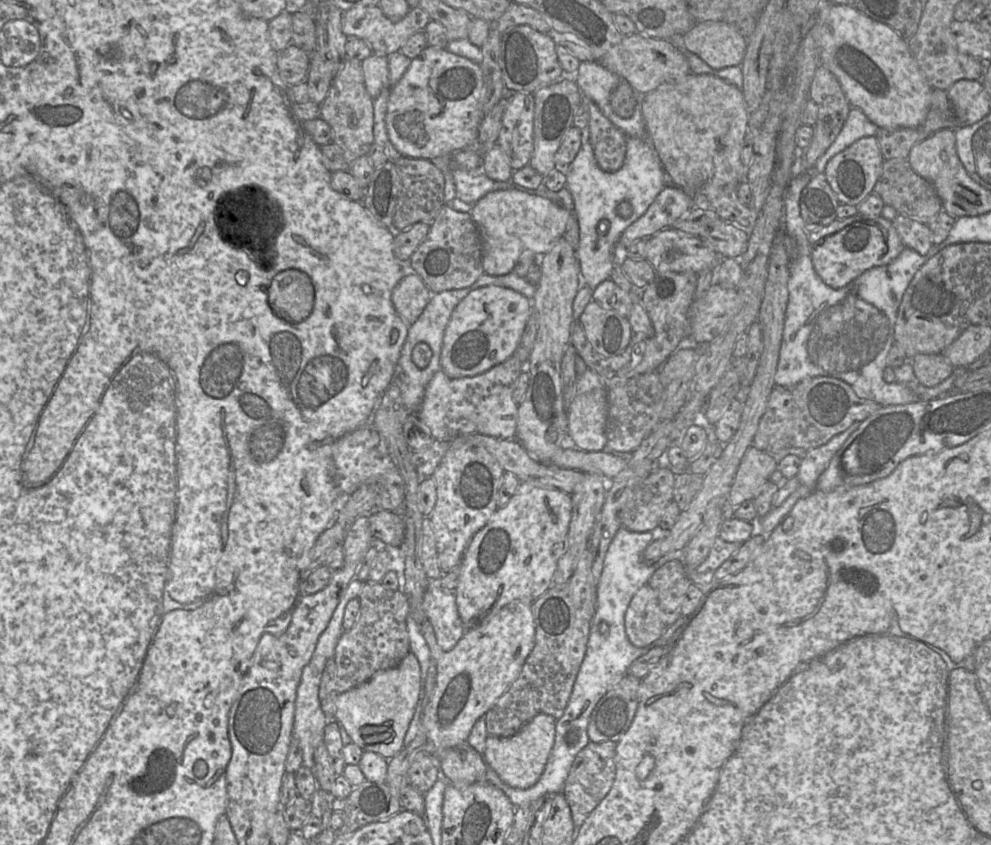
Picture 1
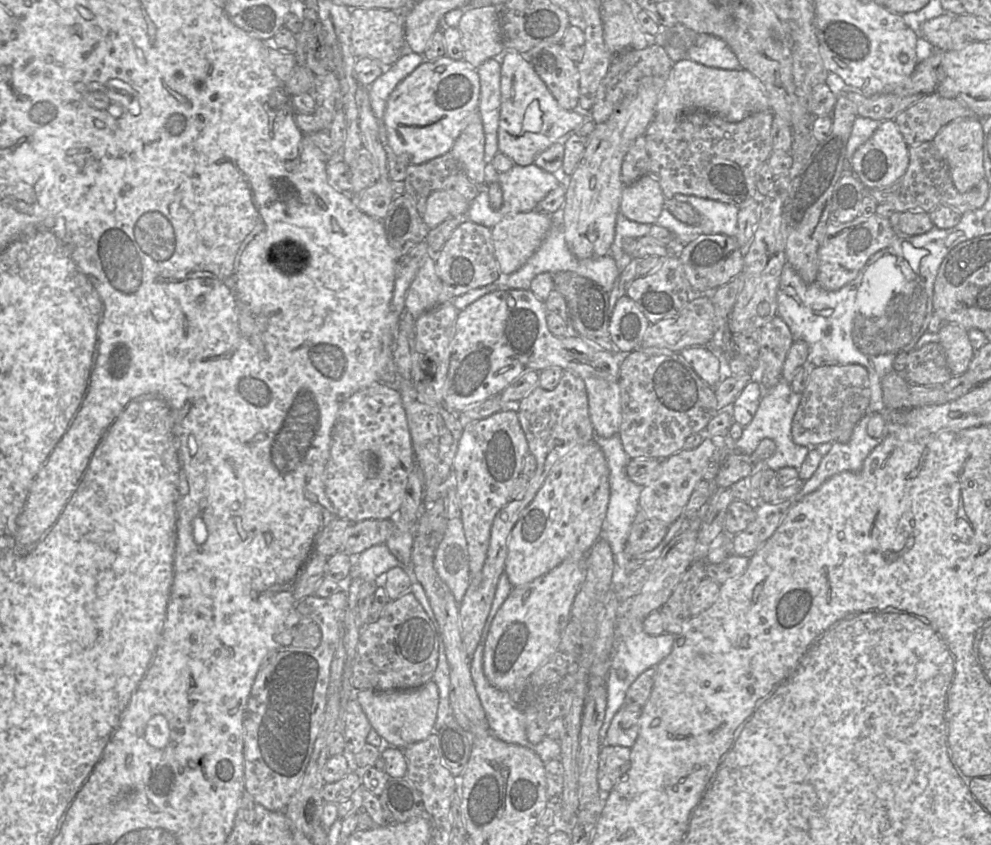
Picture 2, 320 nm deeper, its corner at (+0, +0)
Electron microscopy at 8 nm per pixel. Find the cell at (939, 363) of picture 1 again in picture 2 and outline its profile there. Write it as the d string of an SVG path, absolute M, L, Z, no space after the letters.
M947 323L939 330L938 336L951 374L953 376L965 374L975 354L968 338L968 331L957 324Z

